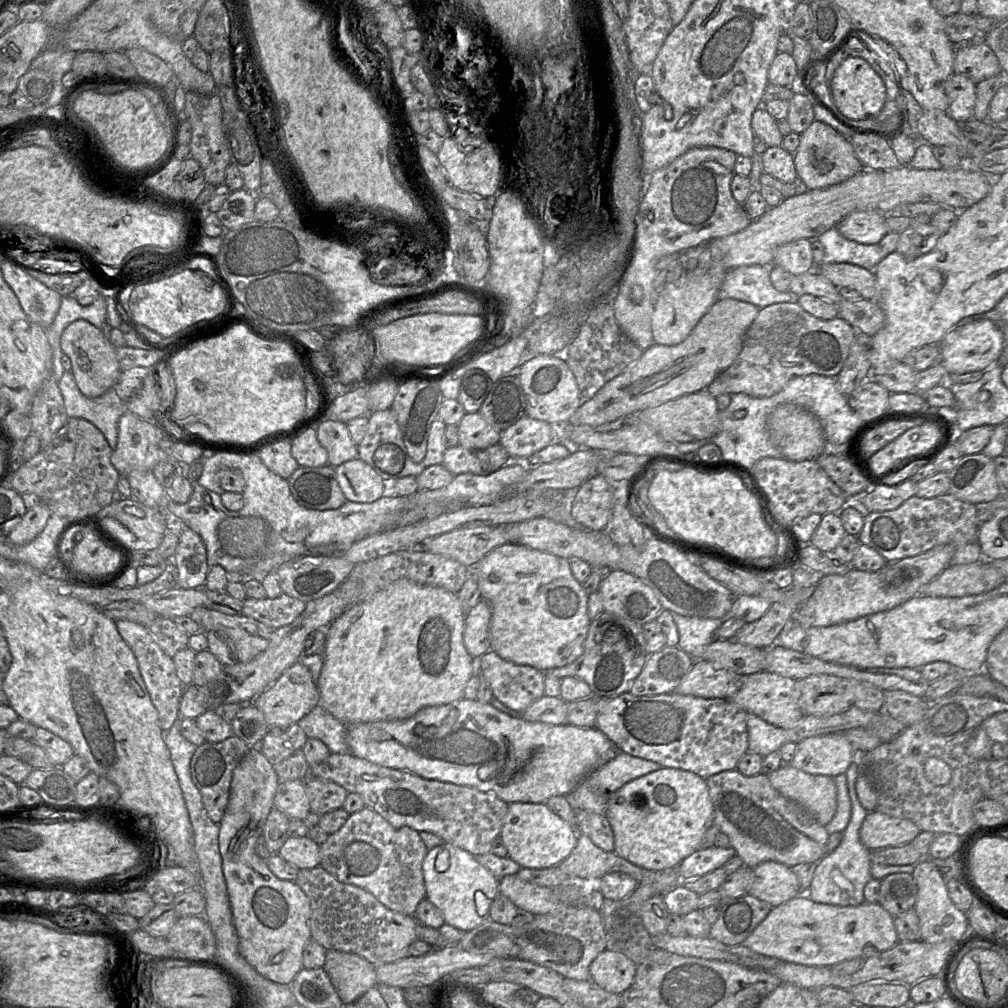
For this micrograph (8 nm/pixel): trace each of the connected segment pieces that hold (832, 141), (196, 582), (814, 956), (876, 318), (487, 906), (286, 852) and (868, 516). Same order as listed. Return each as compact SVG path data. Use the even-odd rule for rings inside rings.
M816 120L800 134L793 160L797 176L808 190L841 183L864 169L848 139L831 126Z
M179 526L179 544L172 559L178 569L177 588L204 588L210 570L201 537L186 526Z
M801 893L772 907L767 917L753 930L742 945L765 957L778 958L807 966L832 967L854 958L866 959L898 943L894 917L879 903L837 906L812 901Z
M842 297L835 305L838 316L847 321L855 330L873 336L884 325L885 314L876 301L849 300Z
M449 843L429 850L422 864L426 899L437 907L446 924L465 932L490 920L490 910L499 892L499 881L469 852Z
M307 836L288 837L278 855L299 870L320 866L320 846Z
M951 494L931 499L914 495L894 510L865 513L864 527L858 539L881 554L888 563L918 556L942 544L955 547L950 565L971 564L984 559L978 542L977 506Z

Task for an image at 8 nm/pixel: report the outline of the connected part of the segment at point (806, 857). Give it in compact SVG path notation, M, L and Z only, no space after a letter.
M735 769L710 776L706 783L714 807L714 825L728 836L731 847L743 860L744 866L754 868L762 862L775 861L793 867L800 863L818 863L825 855L824 848L830 836L826 827L803 806L779 793L767 775L760 773L746 777Z

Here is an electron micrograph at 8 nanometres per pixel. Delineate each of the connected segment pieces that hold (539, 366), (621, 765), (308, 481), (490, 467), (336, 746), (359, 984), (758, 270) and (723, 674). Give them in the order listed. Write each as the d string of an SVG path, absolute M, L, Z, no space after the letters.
M541 354L519 365L519 381L525 396L525 414L551 425L567 424L581 405L576 379L562 354Z
M618 752L616 757L592 773L589 786L599 786L613 794L628 782L661 769L655 762Z
M330 465L299 466L287 480L293 498L307 509L338 509L347 500Z
M498 443L488 448L470 451L460 445L446 448L442 465L454 476L463 473L488 475L512 461Z
M321 705L312 709L297 724L308 738L319 739L331 753L349 753L347 725L337 720Z
M327 950L323 968L344 1005L377 986L376 967L356 954Z
M748 265L728 270L718 292L719 299L737 299L762 309L775 303L797 303L798 295L776 290L770 280L770 266Z
M695 661L685 679L674 691L704 699L731 699L742 677L705 661Z

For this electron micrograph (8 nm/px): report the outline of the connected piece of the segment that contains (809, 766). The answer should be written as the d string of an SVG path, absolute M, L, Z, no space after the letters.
M832 733L811 737L798 744L794 759L788 763L792 767L812 775L823 775L835 778L847 772L850 765L858 760L858 754L843 733Z

